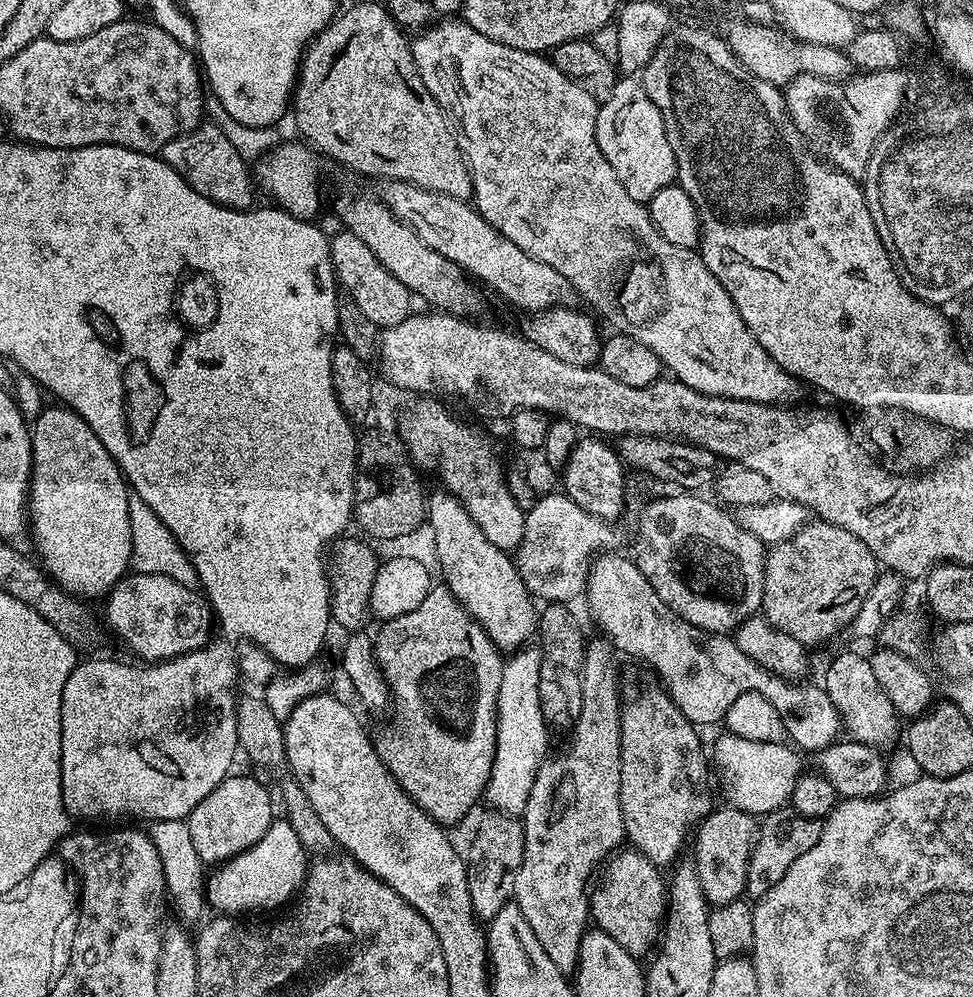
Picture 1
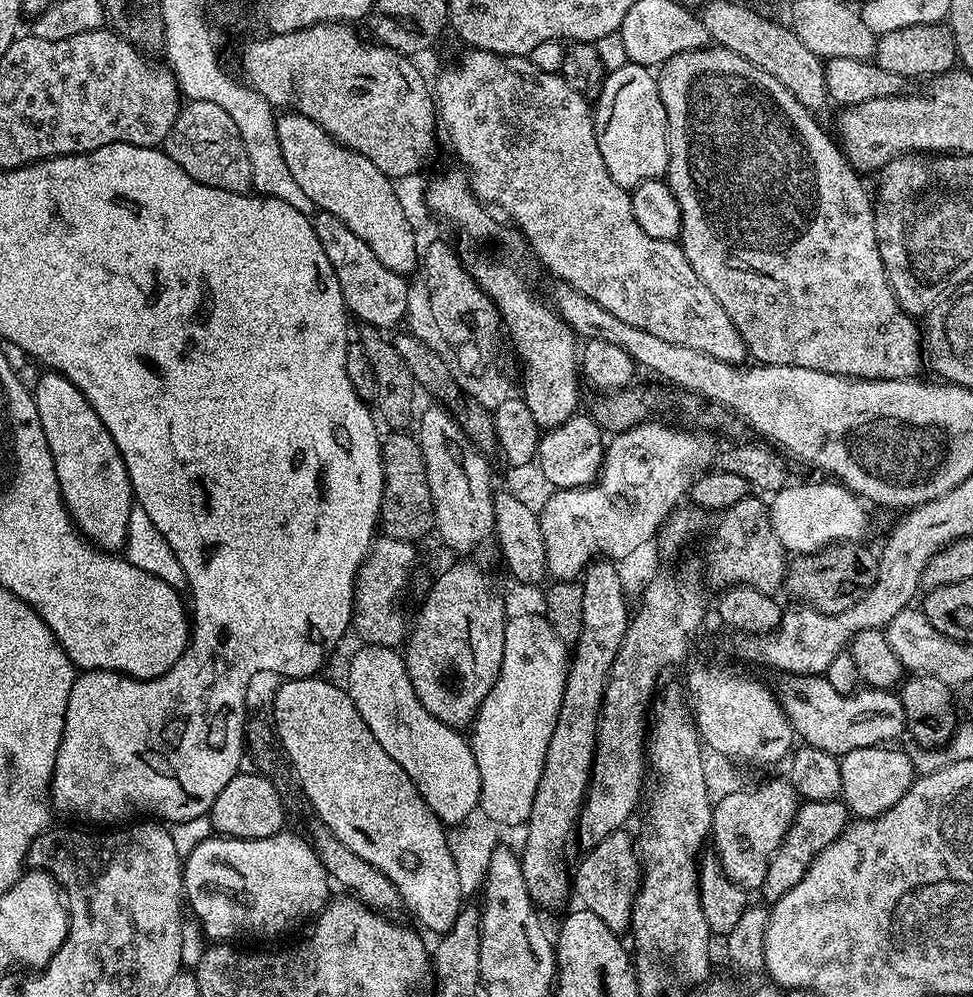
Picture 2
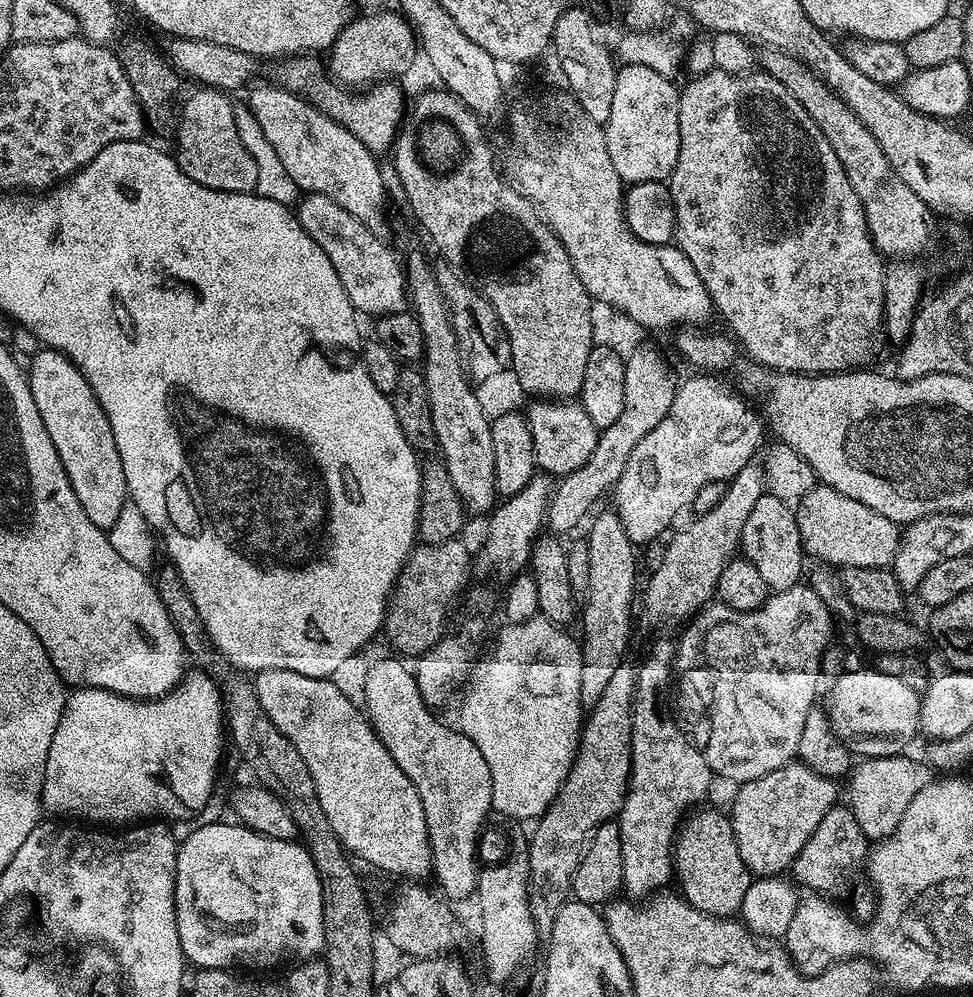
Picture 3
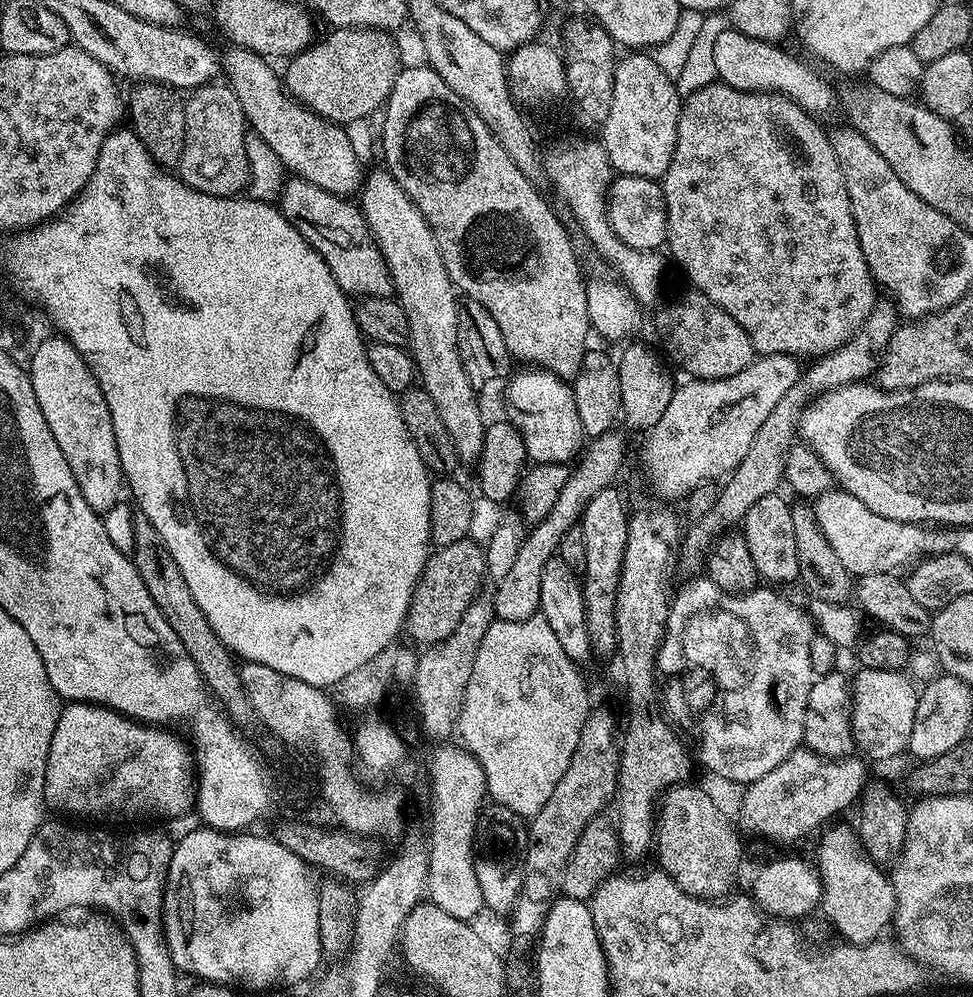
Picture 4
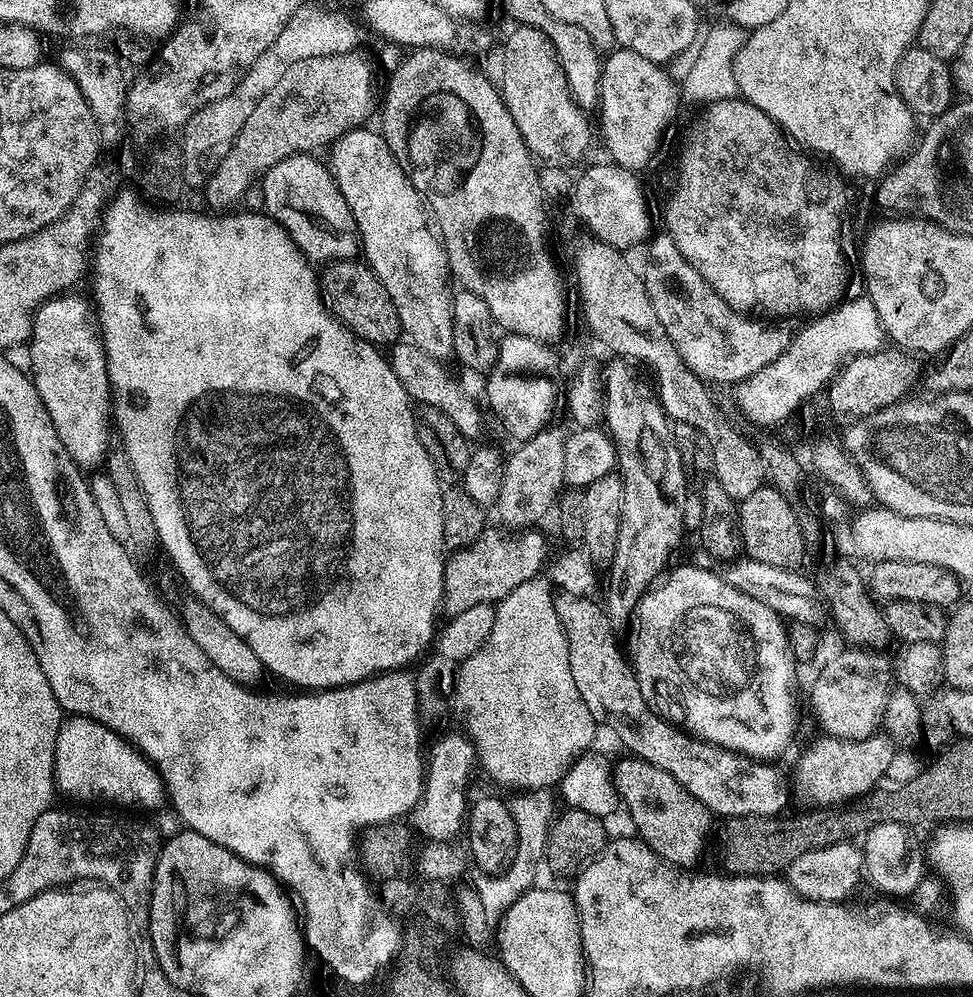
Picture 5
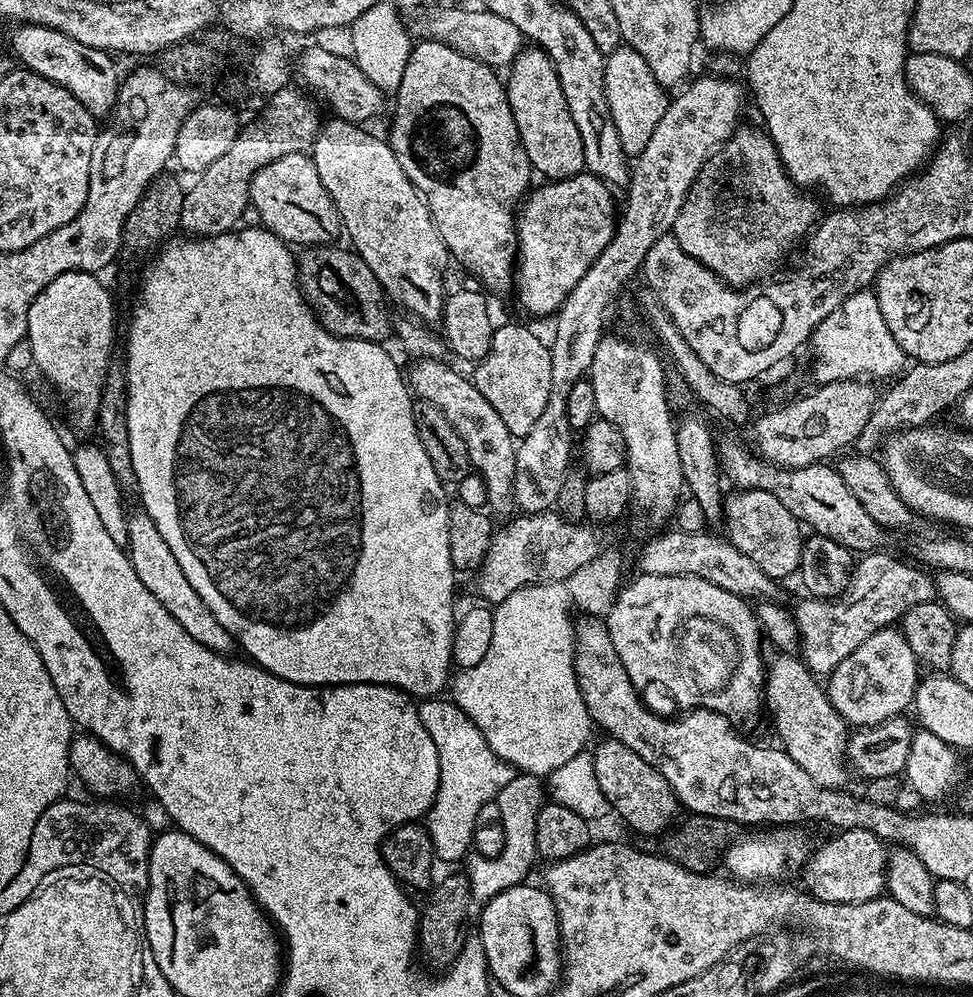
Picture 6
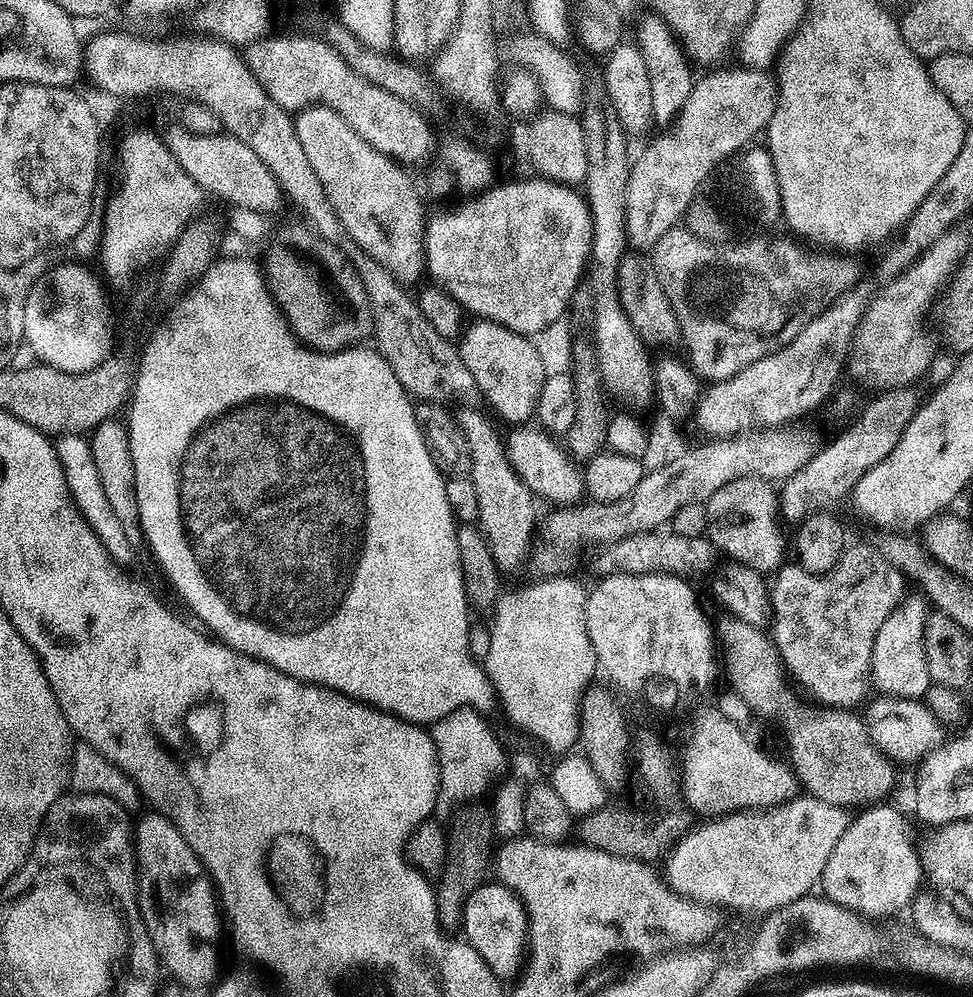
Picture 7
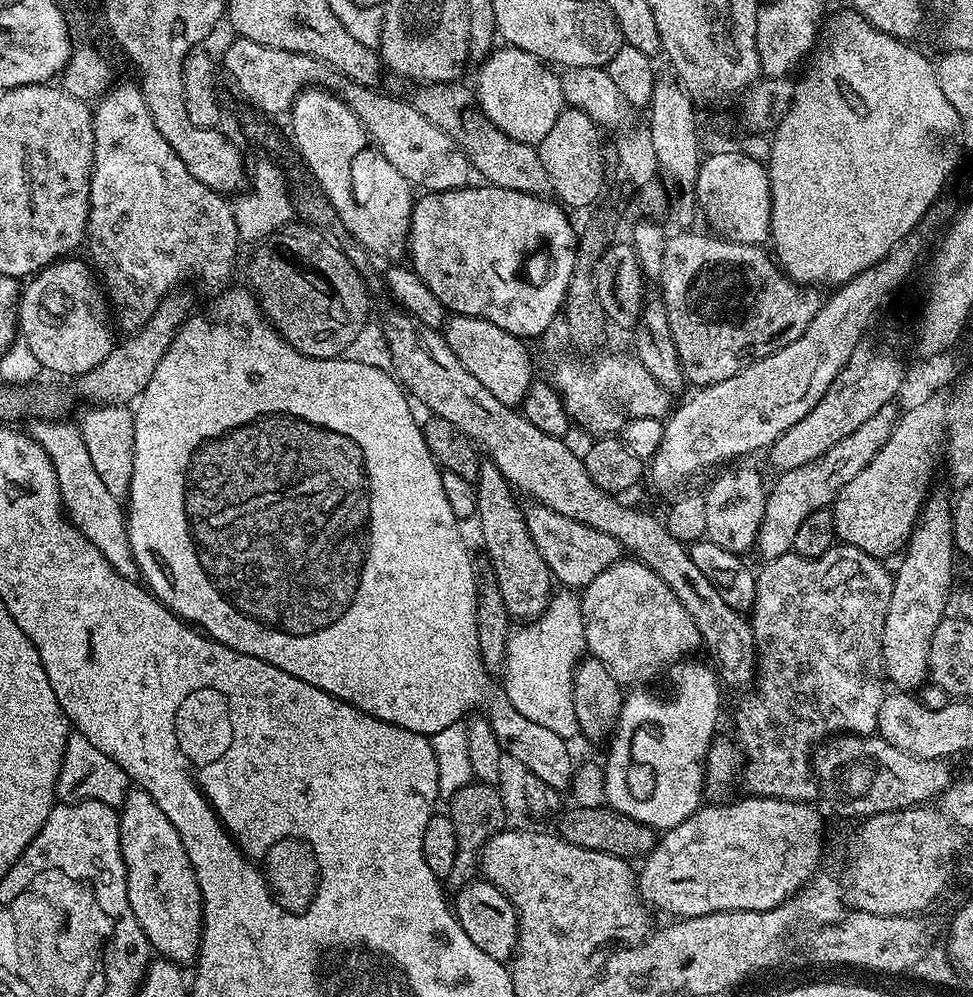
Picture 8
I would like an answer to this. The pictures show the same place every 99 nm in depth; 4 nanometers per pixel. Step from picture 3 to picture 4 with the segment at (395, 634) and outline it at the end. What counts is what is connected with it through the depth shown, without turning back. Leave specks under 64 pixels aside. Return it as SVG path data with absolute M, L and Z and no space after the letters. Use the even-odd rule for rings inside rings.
M469 538L462 542L454 542L454 546L436 548L428 557L428 564L420 575L420 581L416 584L416 593L412 595L412 602L408 607L408 619L406 621L407 635L412 635L421 646L431 646L449 638L450 634L458 627L458 622L466 613L467 608L481 595L480 583L486 580L485 549Z

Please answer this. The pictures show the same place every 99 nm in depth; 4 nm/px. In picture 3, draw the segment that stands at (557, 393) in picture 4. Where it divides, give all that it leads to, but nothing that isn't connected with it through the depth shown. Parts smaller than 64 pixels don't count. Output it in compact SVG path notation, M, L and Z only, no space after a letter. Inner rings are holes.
M540 398L526 408L530 434L534 438L536 466L541 473L552 478L563 478L582 467L595 448L598 429L590 422L590 414L579 402L557 402Z

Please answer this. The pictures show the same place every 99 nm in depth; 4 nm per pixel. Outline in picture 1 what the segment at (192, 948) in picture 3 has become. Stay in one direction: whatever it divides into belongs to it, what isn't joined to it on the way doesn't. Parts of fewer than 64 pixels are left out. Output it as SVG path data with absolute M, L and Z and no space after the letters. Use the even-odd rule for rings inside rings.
M286 818L273 819L272 825L257 844L250 846L234 859L225 861L206 880L206 900L220 914L248 914L259 908L276 908L297 895L310 867L304 861L306 850L294 834L294 826Z

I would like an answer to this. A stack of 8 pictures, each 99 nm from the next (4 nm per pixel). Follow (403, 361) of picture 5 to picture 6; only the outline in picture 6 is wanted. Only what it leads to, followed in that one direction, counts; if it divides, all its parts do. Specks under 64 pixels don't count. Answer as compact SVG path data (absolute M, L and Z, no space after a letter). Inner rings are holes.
M440 358L417 359L413 363L416 365L410 370L407 369L407 383L419 399L438 406L438 410L442 410L442 414L450 418L450 426L458 430L462 442L466 442L475 475L484 479L488 495L487 507L493 513L513 511L517 441L510 434L510 430L506 430L506 422L502 422L498 410L494 410L494 406L490 406L490 402L482 398L475 383L469 377L467 380L462 373L455 372L450 365L443 364L444 362Z

